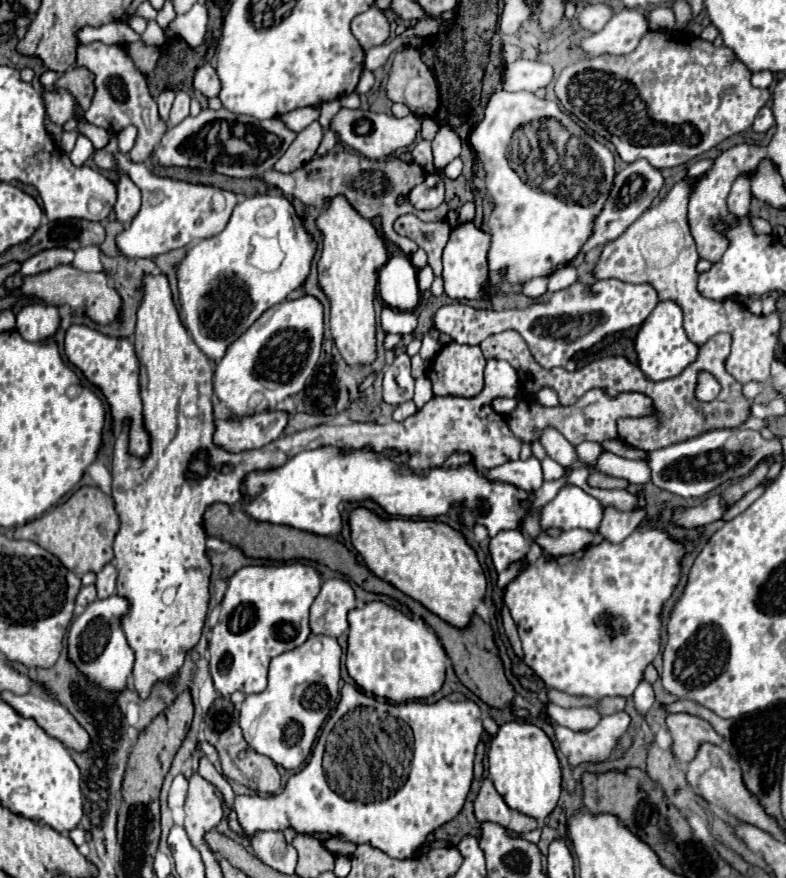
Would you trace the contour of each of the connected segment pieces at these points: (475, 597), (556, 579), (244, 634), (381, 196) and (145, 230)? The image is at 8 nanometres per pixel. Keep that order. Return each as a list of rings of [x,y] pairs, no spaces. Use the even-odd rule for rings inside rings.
[[[356,508],[350,514],[352,544],[362,556],[364,564],[384,582],[390,582],[394,588],[406,596],[418,600],[424,608],[448,620],[448,624],[468,624],[474,608],[482,602],[486,592],[486,578],[474,550],[466,544],[464,536],[450,526],[438,520],[382,520],[366,508]]]
[[[638,528],[622,544],[612,544],[612,542],[604,540],[598,546],[586,546],[586,548],[582,548],[576,554],[570,554],[570,556],[550,556],[550,554],[544,552],[540,556],[540,560],[536,560],[528,568],[524,568],[522,574],[506,588],[506,598],[504,598],[508,610],[510,610],[512,618],[514,618],[514,624],[518,628],[518,636],[522,638],[522,650],[524,650],[526,666],[546,686],[552,686],[552,688],[556,688],[560,692],[570,694],[570,696],[584,696],[584,698],[602,700],[606,696],[628,696],[628,694],[632,694],[636,690],[636,686],[640,684],[640,680],[642,680],[644,668],[660,652],[660,610],[662,610],[662,604],[672,596],[672,590],[680,580],[680,564],[678,564],[678,560],[688,550],[692,550],[692,544],[674,542],[664,530]]]
[[[300,562],[280,566],[244,566],[236,570],[220,604],[220,622],[210,638],[210,674],[216,690],[230,696],[236,690],[256,694],[266,688],[268,664],[274,656],[294,650],[310,636],[308,616],[322,586],[320,574]]]
[[[328,152],[326,156],[314,158],[306,166],[302,166],[294,172],[282,174],[276,170],[268,170],[258,178],[262,178],[268,186],[282,190],[284,196],[288,196],[288,198],[294,196],[300,202],[304,202],[308,206],[316,206],[316,208],[324,208],[324,204],[328,204],[328,198],[332,198],[336,194],[344,194],[348,198],[348,202],[356,208],[356,212],[360,212],[364,218],[368,218],[368,220],[380,218],[382,232],[394,244],[398,244],[406,256],[410,256],[416,252],[418,246],[410,238],[398,236],[394,232],[394,222],[404,214],[416,214],[424,222],[442,222],[442,220],[446,220],[446,214],[448,214],[448,206],[440,206],[430,212],[420,212],[420,210],[412,208],[412,204],[408,202],[408,194],[412,190],[412,174],[426,174],[426,172],[416,162],[404,162],[400,158],[392,158],[386,162],[386,160],[368,160],[356,152]],[[398,196],[404,196],[402,206],[398,204]]]
[[[112,136],[112,152],[116,152],[116,160],[120,160],[120,168],[124,168],[128,176],[132,176],[132,182],[142,192],[142,206],[138,214],[116,236],[116,248],[124,258],[154,258],[174,248],[188,246],[192,244],[192,240],[208,238],[212,236],[212,232],[220,232],[220,228],[224,228],[228,216],[232,214],[232,208],[238,202],[236,194],[228,190],[152,176],[146,164],[128,162],[126,156],[118,152],[116,136]]]

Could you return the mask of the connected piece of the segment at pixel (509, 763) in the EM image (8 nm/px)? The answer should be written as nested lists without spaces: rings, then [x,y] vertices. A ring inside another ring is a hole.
[[[506,722],[492,738],[488,750],[488,778],[504,802],[534,820],[544,820],[556,806],[560,786],[560,764],[550,738],[530,722]]]

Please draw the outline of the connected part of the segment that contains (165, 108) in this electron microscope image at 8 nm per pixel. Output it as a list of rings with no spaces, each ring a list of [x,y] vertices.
[[[162,90],[156,98],[158,102],[158,110],[160,110],[160,116],[164,116],[164,120],[168,118],[168,112],[170,112],[170,106],[172,106],[172,100],[174,100],[174,90]]]

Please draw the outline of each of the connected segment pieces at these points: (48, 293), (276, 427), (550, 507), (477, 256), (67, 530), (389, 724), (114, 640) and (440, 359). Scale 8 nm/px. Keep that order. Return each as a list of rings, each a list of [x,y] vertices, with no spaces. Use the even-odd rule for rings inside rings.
[[[60,266],[52,272],[44,272],[44,276],[32,276],[32,280],[24,280],[24,288],[20,288],[18,294],[40,298],[54,306],[68,304],[72,310],[82,310],[96,324],[108,324],[116,318],[116,312],[120,312],[120,296],[116,296],[116,290],[108,284],[108,276],[104,276],[104,272],[90,274],[72,266]]]
[[[268,410],[242,420],[216,420],[216,444],[224,444],[230,452],[262,448],[282,436],[288,424],[288,412]]]
[[[566,484],[560,488],[556,498],[544,506],[540,514],[540,530],[542,534],[550,528],[558,528],[562,532],[572,528],[584,528],[590,532],[598,532],[600,522],[604,518],[604,506],[582,488]]]
[[[466,222],[452,230],[450,240],[444,248],[444,292],[454,298],[454,300],[464,300],[464,298],[482,298],[488,296],[492,290],[488,286],[488,262],[486,262],[486,252],[488,252],[490,236],[488,232],[482,232],[476,228],[472,222]]]
[[[82,486],[64,504],[16,528],[14,538],[36,542],[44,550],[52,552],[70,572],[82,576],[86,572],[100,572],[102,566],[114,558],[112,542],[118,532],[118,526],[120,522],[114,510],[114,500],[96,486]]]
[[[344,684],[342,688],[342,698],[338,702],[336,714],[332,714],[328,718],[328,722],[324,724],[316,748],[308,760],[308,764],[298,770],[296,774],[290,776],[286,788],[282,794],[272,796],[272,798],[260,798],[260,796],[236,796],[236,814],[238,820],[244,828],[244,832],[252,834],[252,832],[262,832],[262,830],[284,830],[286,826],[292,826],[296,832],[300,834],[312,834],[312,832],[330,832],[330,834],[338,834],[342,840],[350,840],[354,844],[372,844],[374,848],[380,848],[384,852],[388,852],[388,856],[392,858],[410,858],[412,852],[416,852],[416,848],[420,848],[420,844],[424,844],[428,832],[432,832],[432,828],[438,828],[440,824],[446,824],[448,820],[456,818],[466,802],[468,790],[470,790],[470,782],[472,782],[472,768],[474,768],[474,756],[476,756],[476,746],[480,742],[484,734],[482,728],[482,710],[476,702],[472,700],[458,700],[458,702],[450,702],[446,698],[434,702],[434,704],[426,704],[426,702],[404,702],[404,704],[392,704],[386,700],[380,700],[369,695],[362,690],[358,690],[352,684]]]
[[[118,594],[104,600],[94,600],[72,622],[68,632],[68,654],[72,660],[76,660],[76,664],[80,664],[80,672],[84,672],[92,682],[100,684],[100,688],[108,688],[108,692],[124,690],[128,674],[132,674],[134,666],[134,652],[122,632],[122,618],[128,608],[130,602]]]
[[[456,342],[444,346],[428,372],[434,396],[478,396],[484,388],[484,366],[486,358],[480,346],[462,346]]]

